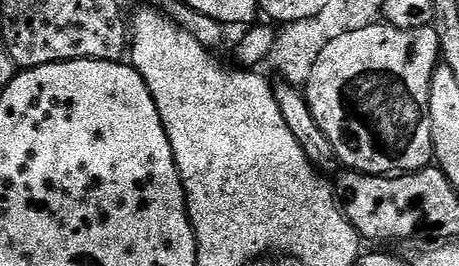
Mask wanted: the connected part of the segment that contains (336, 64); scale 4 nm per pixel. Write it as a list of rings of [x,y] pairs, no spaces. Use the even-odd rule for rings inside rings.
[[[374,24],[336,37],[324,48],[303,93],[315,124],[326,134],[342,167],[358,174],[396,176],[426,169],[434,161],[431,80],[440,58],[441,35],[432,25],[408,30]]]

